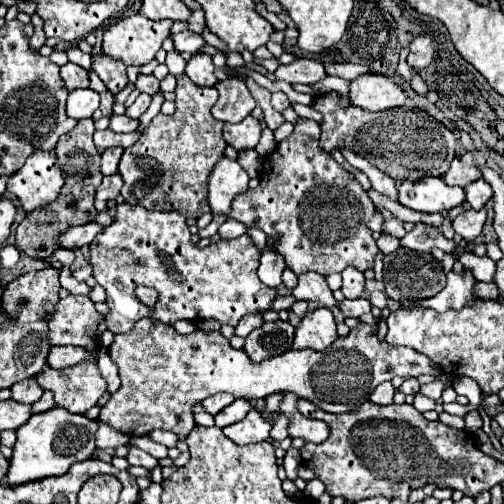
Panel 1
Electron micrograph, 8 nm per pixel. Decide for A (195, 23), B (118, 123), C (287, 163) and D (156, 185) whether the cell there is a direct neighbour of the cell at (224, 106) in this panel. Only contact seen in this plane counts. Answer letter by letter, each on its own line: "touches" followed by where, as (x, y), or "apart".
A: apart
B: apart
C: apart
D: touches (213, 105)

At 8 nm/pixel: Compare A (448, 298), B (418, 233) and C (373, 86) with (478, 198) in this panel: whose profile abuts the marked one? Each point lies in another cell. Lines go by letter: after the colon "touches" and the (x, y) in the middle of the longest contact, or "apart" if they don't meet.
A: apart
B: apart
C: apart

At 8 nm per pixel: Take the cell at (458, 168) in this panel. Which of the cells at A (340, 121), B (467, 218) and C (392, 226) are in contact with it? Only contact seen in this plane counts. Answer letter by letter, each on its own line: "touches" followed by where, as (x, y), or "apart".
A: touches (449, 166)
B: apart
C: apart

